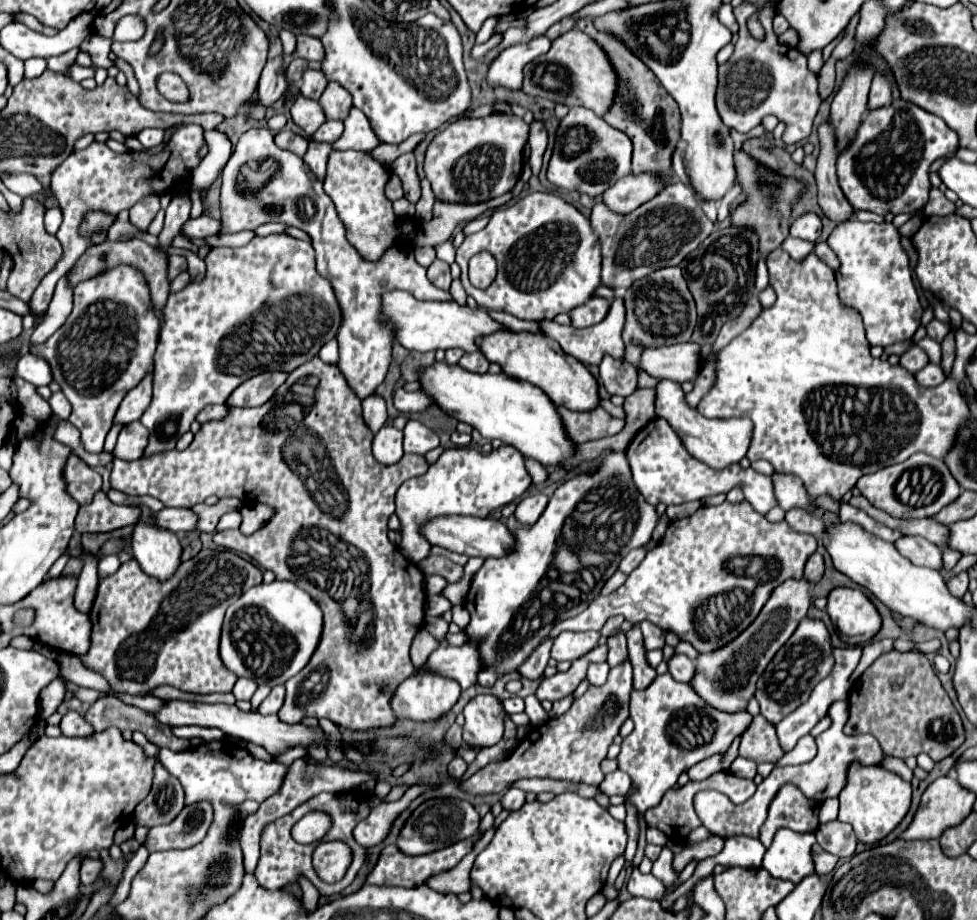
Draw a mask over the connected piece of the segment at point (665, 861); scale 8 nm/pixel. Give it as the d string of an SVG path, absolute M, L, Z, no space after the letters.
M662 847L662 853L652 867L652 875L662 879L664 885L672 885L678 879L678 873L674 873L674 869L672 869L672 857L674 857L674 853L668 847Z

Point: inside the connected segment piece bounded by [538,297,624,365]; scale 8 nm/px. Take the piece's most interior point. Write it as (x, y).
(589, 345)

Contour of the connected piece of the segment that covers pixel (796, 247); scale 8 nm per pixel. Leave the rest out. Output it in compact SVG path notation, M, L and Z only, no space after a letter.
M788 237L784 243L782 243L782 249L786 249L794 259L804 259L810 251L812 251L812 243L808 241L802 241L802 239L794 239L794 237Z

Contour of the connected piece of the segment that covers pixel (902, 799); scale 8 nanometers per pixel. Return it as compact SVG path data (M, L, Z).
M852 765L848 773L848 783L838 799L840 799L838 821L850 823L854 827L858 841L874 845L882 841L888 833L892 833L906 817L912 803L912 789L910 783L906 783L902 777L884 767Z

